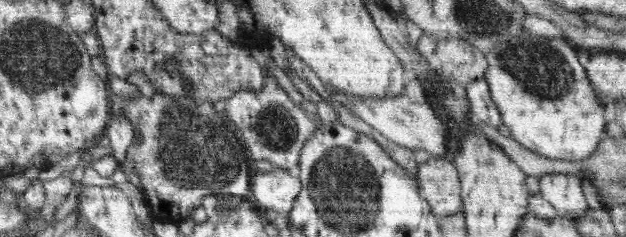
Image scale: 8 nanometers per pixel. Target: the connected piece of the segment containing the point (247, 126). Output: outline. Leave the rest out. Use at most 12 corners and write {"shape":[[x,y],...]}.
{"shape":[[264,68],[224,99],[252,160],[286,170],[318,130]]}

